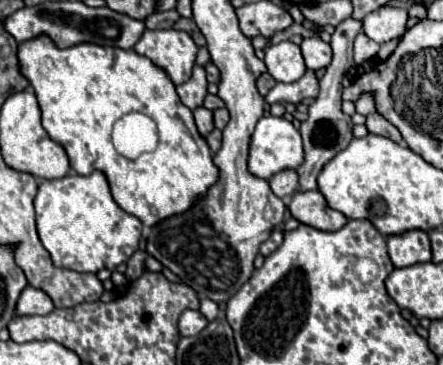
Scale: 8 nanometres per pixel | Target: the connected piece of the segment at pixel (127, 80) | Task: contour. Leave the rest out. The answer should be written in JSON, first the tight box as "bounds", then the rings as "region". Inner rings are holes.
{"bounds":[18,37,220,227],"region":[[[36,37],[32,45],[20,45],[18,49],[20,57],[20,69],[24,77],[28,77],[30,85],[34,87],[34,93],[40,103],[40,111],[44,117],[44,129],[48,135],[64,145],[70,165],[78,175],[90,175],[92,171],[102,171],[108,177],[112,195],[116,203],[126,211],[138,217],[144,225],[154,227],[156,223],[180,215],[188,211],[200,197],[208,193],[208,189],[218,181],[220,171],[212,161],[210,147],[206,139],[198,133],[192,111],[180,101],[176,87],[168,73],[154,65],[148,57],[138,55],[134,49],[112,49],[112,47],[100,47],[100,45],[74,45],[72,49],[56,49],[48,37]],[[130,111],[142,111],[148,117],[152,117],[160,131],[160,143],[154,153],[144,153],[136,161],[130,161],[116,153],[110,133],[116,119]]]}

